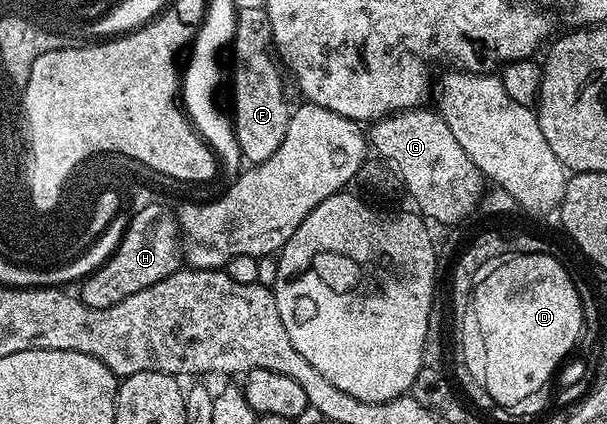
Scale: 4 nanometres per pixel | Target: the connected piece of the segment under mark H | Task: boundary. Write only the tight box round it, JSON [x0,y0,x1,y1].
[79,204,183,309]

